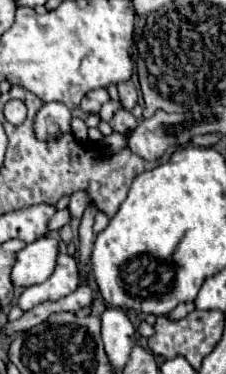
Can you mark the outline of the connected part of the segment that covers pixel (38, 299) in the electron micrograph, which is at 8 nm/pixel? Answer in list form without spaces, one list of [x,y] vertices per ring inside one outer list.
[[[59,255],[53,275],[45,283],[27,287],[19,295],[19,307],[23,311],[29,311],[39,303],[57,301],[57,299],[73,293],[77,289],[77,285],[79,285],[79,271],[77,271],[75,257]]]

